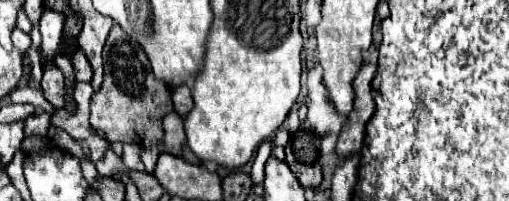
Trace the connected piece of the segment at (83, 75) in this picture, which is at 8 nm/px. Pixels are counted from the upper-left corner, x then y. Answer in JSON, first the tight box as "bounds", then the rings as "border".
{"bounds":[71,48,93,82],"border":[[[77,48],[75,54],[71,56],[71,64],[73,64],[73,70],[75,70],[75,80],[77,82],[91,82],[93,70],[91,70],[91,64],[87,62],[81,48]]]}

